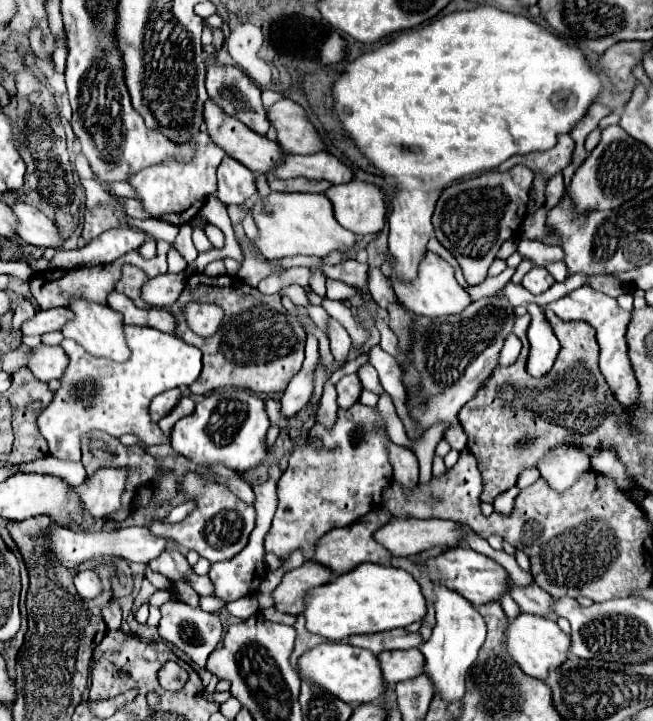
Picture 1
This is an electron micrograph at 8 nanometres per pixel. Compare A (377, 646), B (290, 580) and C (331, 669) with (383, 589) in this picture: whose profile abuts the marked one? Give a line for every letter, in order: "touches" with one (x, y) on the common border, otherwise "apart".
A: touches (375, 632)
B: touches (315, 587)
C: touches (336, 641)

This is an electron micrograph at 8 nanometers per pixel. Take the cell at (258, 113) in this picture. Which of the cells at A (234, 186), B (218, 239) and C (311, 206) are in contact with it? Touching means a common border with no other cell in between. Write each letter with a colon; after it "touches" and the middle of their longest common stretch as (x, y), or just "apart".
A: apart
B: apart
C: apart

